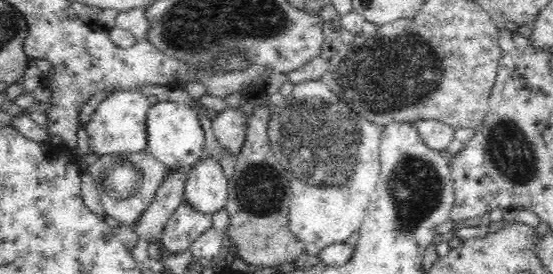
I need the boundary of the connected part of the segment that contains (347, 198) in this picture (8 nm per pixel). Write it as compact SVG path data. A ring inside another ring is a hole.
M309 80L303 83L297 83L291 94L287 95L286 98L283 98L283 102L274 108L274 113L270 116L270 120L268 121L268 137L273 154L278 156L278 159L282 162L286 171L290 175L290 188L293 190L293 194L291 194L291 202L288 204L288 230L293 232L293 234L301 240L305 245L307 253L318 255L326 246L345 242L353 232L359 231L362 227L363 221L368 213L372 195L376 192L378 181L380 180L380 138L383 129L383 126L375 125L373 122L362 118L357 112L354 112L321 80Z

